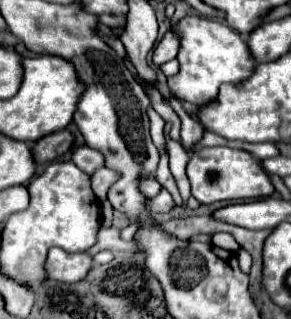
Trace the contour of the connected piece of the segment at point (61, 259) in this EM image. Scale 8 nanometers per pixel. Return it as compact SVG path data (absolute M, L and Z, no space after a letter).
M51 247L45 261L45 273L55 281L77 283L87 275L91 265L93 259L87 253L67 253L59 247Z

